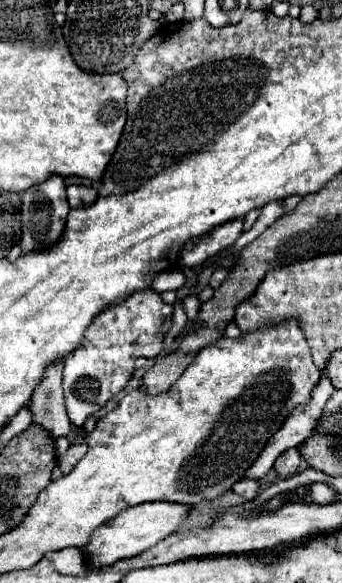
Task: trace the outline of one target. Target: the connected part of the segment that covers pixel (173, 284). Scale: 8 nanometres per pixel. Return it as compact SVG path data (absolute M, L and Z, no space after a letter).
M181 270L175 272L161 272L157 274L157 278L153 280L153 288L157 292L165 292L165 290L179 290L185 284L185 274Z

